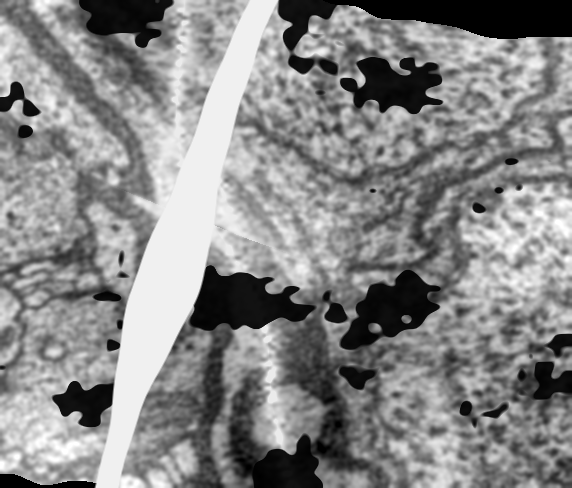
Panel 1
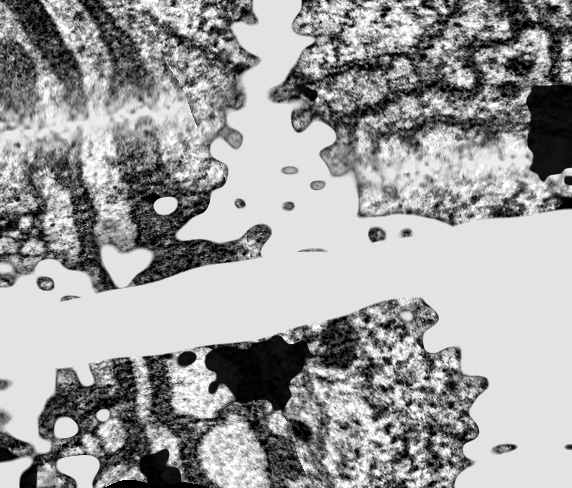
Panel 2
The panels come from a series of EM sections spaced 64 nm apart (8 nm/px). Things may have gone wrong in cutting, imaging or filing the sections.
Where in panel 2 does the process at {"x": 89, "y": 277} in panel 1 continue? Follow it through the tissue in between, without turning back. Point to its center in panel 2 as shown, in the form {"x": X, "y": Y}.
{"x": 34, "y": 246}

